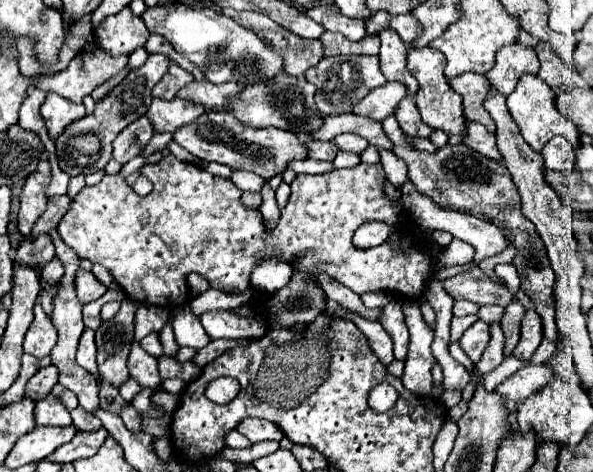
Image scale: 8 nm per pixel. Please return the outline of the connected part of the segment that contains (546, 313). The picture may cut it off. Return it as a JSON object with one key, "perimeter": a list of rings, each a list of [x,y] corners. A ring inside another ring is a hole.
{"perimeter":[[[393,116],[385,118],[381,124],[383,124],[387,138],[393,142],[393,152],[401,160],[405,160],[405,164],[409,168],[409,180],[415,184],[415,188],[421,194],[429,196],[443,210],[469,212],[481,220],[487,220],[487,222],[499,226],[507,234],[509,242],[517,246],[517,256],[513,258],[513,266],[521,274],[521,290],[527,292],[527,296],[533,300],[533,304],[541,316],[543,339],[529,362],[521,362],[519,358],[509,356],[503,360],[503,364],[499,368],[495,368],[491,374],[485,374],[483,376],[485,388],[493,390],[495,386],[499,386],[503,380],[507,380],[521,366],[541,364],[541,362],[549,360],[555,354],[555,340],[557,340],[555,296],[553,296],[555,276],[549,266],[543,242],[541,242],[539,234],[535,232],[535,226],[521,212],[521,198],[519,198],[517,186],[511,180],[511,174],[505,170],[505,166],[501,162],[491,160],[491,158],[467,148],[465,144],[447,144],[445,148],[439,148],[439,152],[435,152],[435,154],[429,154],[425,150],[415,150],[407,142],[407,134],[401,130],[401,126],[397,124],[397,120]]]}

